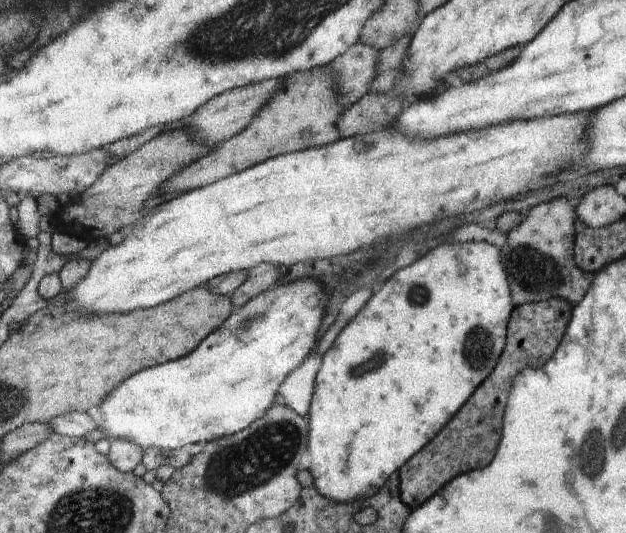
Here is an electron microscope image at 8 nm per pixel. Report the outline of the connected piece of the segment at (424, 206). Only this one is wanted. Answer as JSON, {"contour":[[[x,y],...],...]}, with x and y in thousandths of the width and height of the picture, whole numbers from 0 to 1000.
{"contour":[[[923,210],[917,214],[898,214],[872,221],[853,221],[853,225],[821,225],[818,229],[802,229],[802,233],[780,236],[770,244],[748,244],[725,255],[712,259],[696,259],[684,263],[681,259],[655,259],[655,251],[645,251],[634,238],[625,236],[615,244],[593,248],[580,253],[569,253],[505,278],[495,278],[468,285],[463,289],[449,289],[442,295],[430,296],[428,302],[417,304],[415,310],[406,310],[385,325],[369,326],[353,340],[307,355],[257,385],[246,388],[236,402],[220,417],[208,422],[198,435],[200,443],[195,454],[185,462],[176,460],[150,492],[144,493],[141,514],[115,540],[109,544],[107,557],[118,578],[128,578],[141,589],[195,589],[195,585],[211,585],[217,578],[249,578],[275,559],[288,557],[302,544],[332,533],[342,520],[356,514],[372,512],[385,507],[398,507],[419,492],[435,492],[441,499],[457,499],[463,503],[473,492],[489,492],[489,488],[508,488],[508,484],[530,484],[540,477],[556,477],[562,469],[572,469],[578,462],[591,462],[597,450],[613,447],[620,435],[633,428],[658,428],[658,424],[674,424],[690,417],[696,402],[706,394],[716,398],[767,398],[773,390],[802,381],[802,375],[818,375],[827,364],[840,364],[850,356],[859,356],[874,345],[882,349],[907,330],[903,321],[911,317],[911,308],[930,296],[942,281],[942,214],[941,210]]]}

